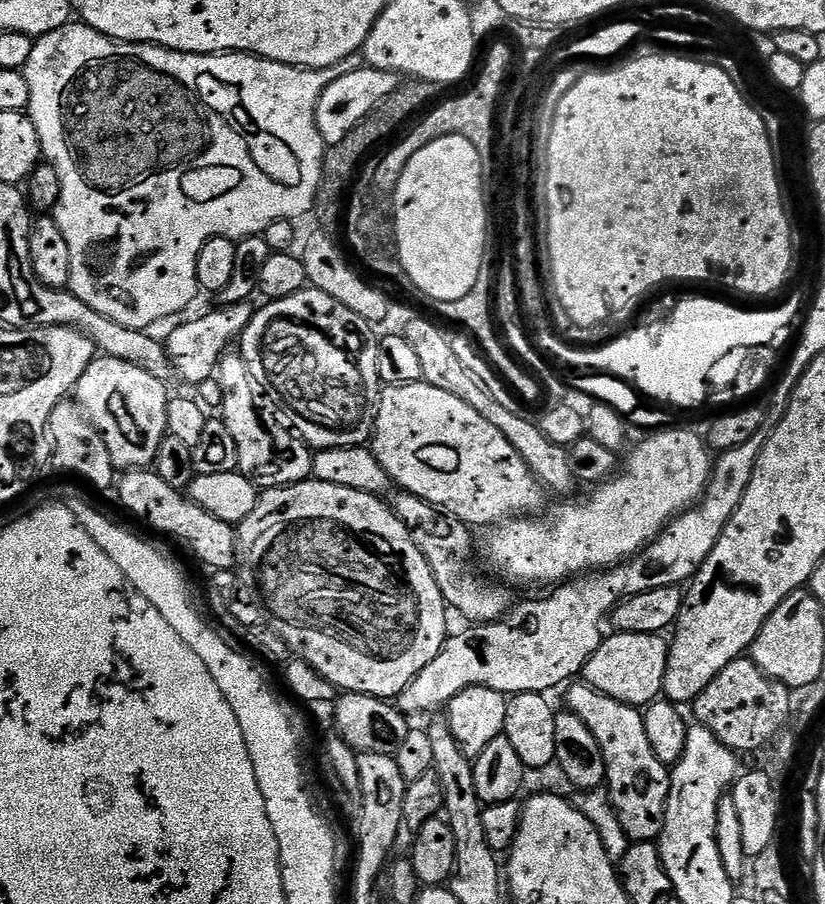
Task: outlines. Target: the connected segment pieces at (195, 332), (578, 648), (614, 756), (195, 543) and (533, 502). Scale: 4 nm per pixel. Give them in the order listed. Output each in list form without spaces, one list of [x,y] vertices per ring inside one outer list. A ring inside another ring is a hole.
[[[247,300],[220,306],[217,309],[217,312],[208,312],[205,316],[198,317],[197,320],[185,319],[176,327],[174,334],[170,334],[170,338],[166,342],[168,357],[177,377],[181,381],[184,379],[192,386],[198,386],[217,375],[224,353],[239,341],[246,326],[252,321],[254,311],[253,305]]]
[[[761,431],[754,434],[754,436],[750,438],[748,442],[743,442],[742,445],[738,446],[736,449],[726,449],[721,451],[719,455],[715,457],[712,466],[712,476],[708,480],[708,488],[706,491],[704,491],[704,494],[700,497],[698,503],[689,508],[688,511],[679,513],[676,519],[668,523],[668,527],[665,528],[664,531],[661,532],[660,535],[648,545],[647,548],[642,549],[641,552],[637,556],[633,556],[631,560],[615,568],[609,568],[607,570],[601,570],[569,579],[567,582],[553,587],[551,591],[549,591],[552,593],[550,593],[549,596],[542,597],[541,600],[528,600],[525,602],[525,604],[517,603],[515,607],[513,607],[511,611],[507,613],[507,615],[495,622],[480,622],[475,626],[468,626],[468,629],[466,629],[465,632],[460,632],[457,634],[457,636],[456,633],[449,635],[448,639],[444,641],[444,645],[438,654],[438,658],[434,658],[434,662],[430,662],[430,666],[423,668],[422,671],[409,682],[409,684],[406,686],[406,690],[400,693],[398,697],[398,707],[400,711],[405,714],[413,714],[412,712],[432,712],[435,710],[435,708],[443,709],[458,694],[462,694],[462,690],[473,688],[474,686],[486,686],[490,690],[498,690],[499,692],[503,692],[505,694],[515,694],[517,692],[539,692],[541,694],[548,694],[551,693],[551,688],[556,688],[559,686],[559,684],[561,684],[561,686],[567,685],[573,678],[579,677],[584,671],[586,662],[594,654],[594,650],[598,650],[598,646],[606,638],[604,624],[606,628],[606,621],[609,619],[609,617],[611,617],[612,611],[619,606],[621,600],[628,600],[632,596],[637,596],[638,594],[646,594],[650,590],[658,590],[662,586],[683,585],[685,582],[691,581],[698,569],[704,565],[706,558],[710,554],[710,550],[714,550],[714,546],[718,542],[718,538],[722,534],[722,530],[726,526],[726,522],[730,522],[730,518],[734,514],[734,510],[742,502],[742,498],[746,494],[746,486],[750,486],[750,478],[754,474],[756,459],[762,450],[765,439],[765,433]]]
[[[583,682],[569,683],[566,691],[567,711],[582,718],[590,734],[598,738],[598,746],[606,762],[606,791],[618,814],[618,822],[622,822],[622,830],[626,830],[632,842],[659,841],[666,826],[672,777],[669,765],[658,762],[658,754],[654,754],[650,747],[650,738],[646,738],[643,711],[639,707],[618,702]]]
[[[128,470],[119,477],[120,500],[132,516],[137,516],[144,524],[149,524],[156,532],[164,536],[173,536],[181,540],[208,570],[232,570],[236,562],[236,528],[233,525],[206,514],[202,506],[189,500],[181,489],[171,488],[158,478],[155,470]]]
[[[421,382],[385,387],[380,394],[380,409],[370,447],[386,470],[389,481],[396,483],[397,480],[403,491],[444,509],[469,526],[495,526],[513,518],[536,514],[544,504],[546,489],[530,466],[522,462],[518,450],[514,450],[514,446],[510,446],[510,442],[506,442],[502,433],[495,426],[490,426],[478,410],[466,406],[462,398],[446,394],[446,390],[438,390],[438,386]]]

